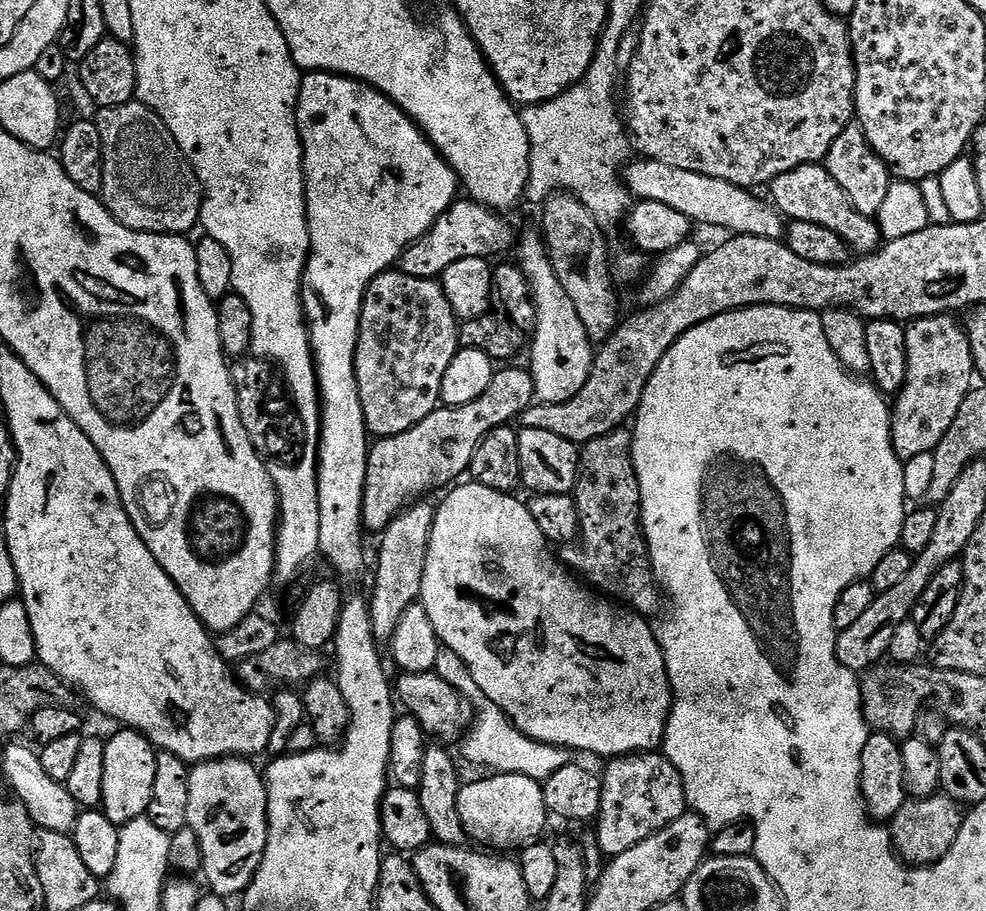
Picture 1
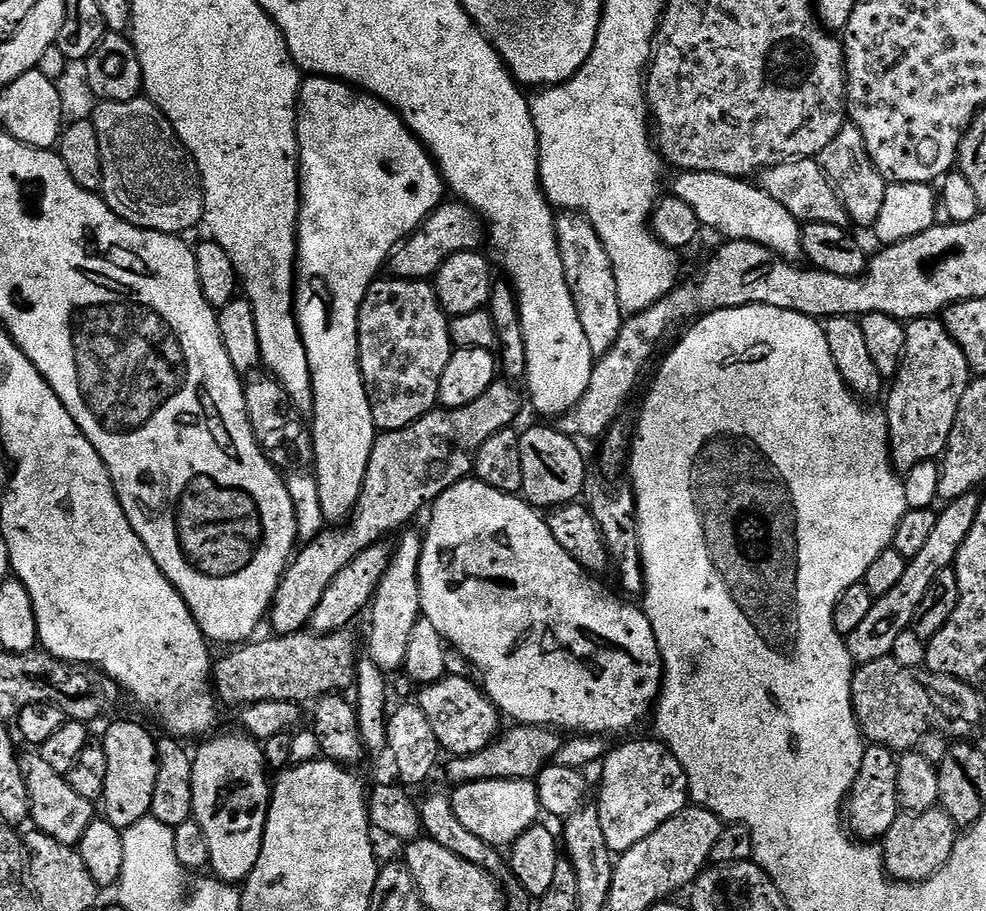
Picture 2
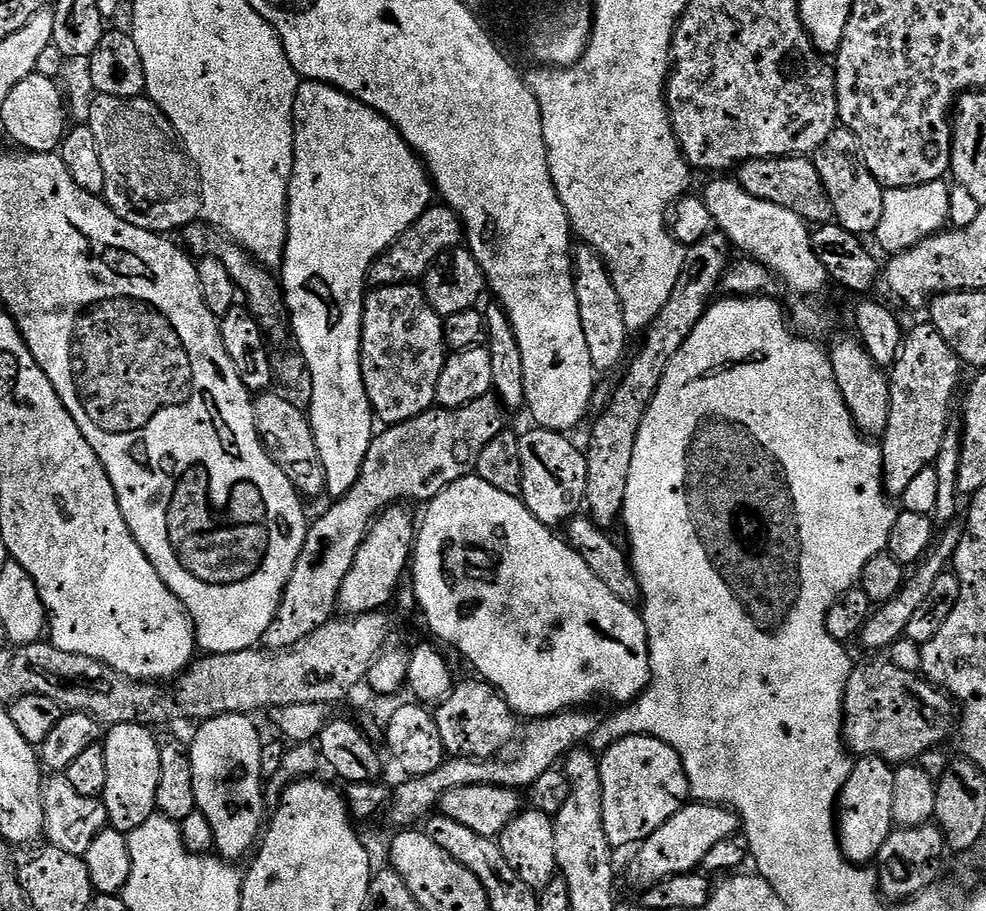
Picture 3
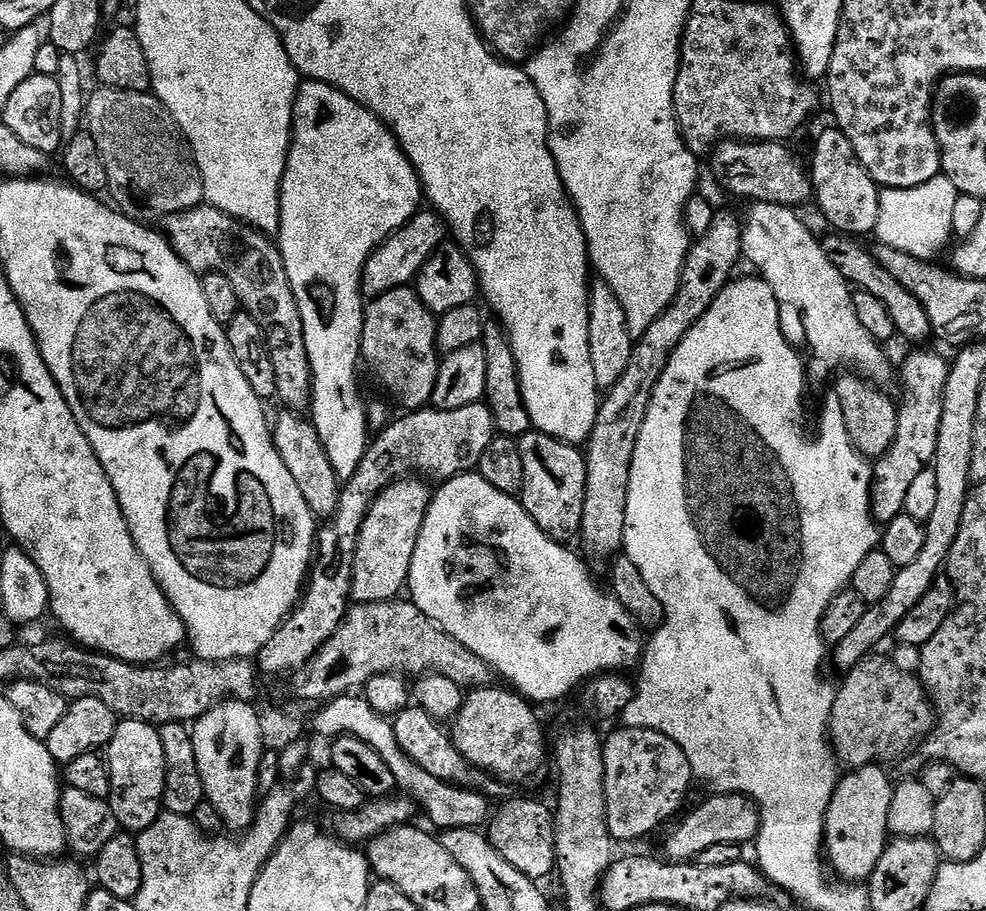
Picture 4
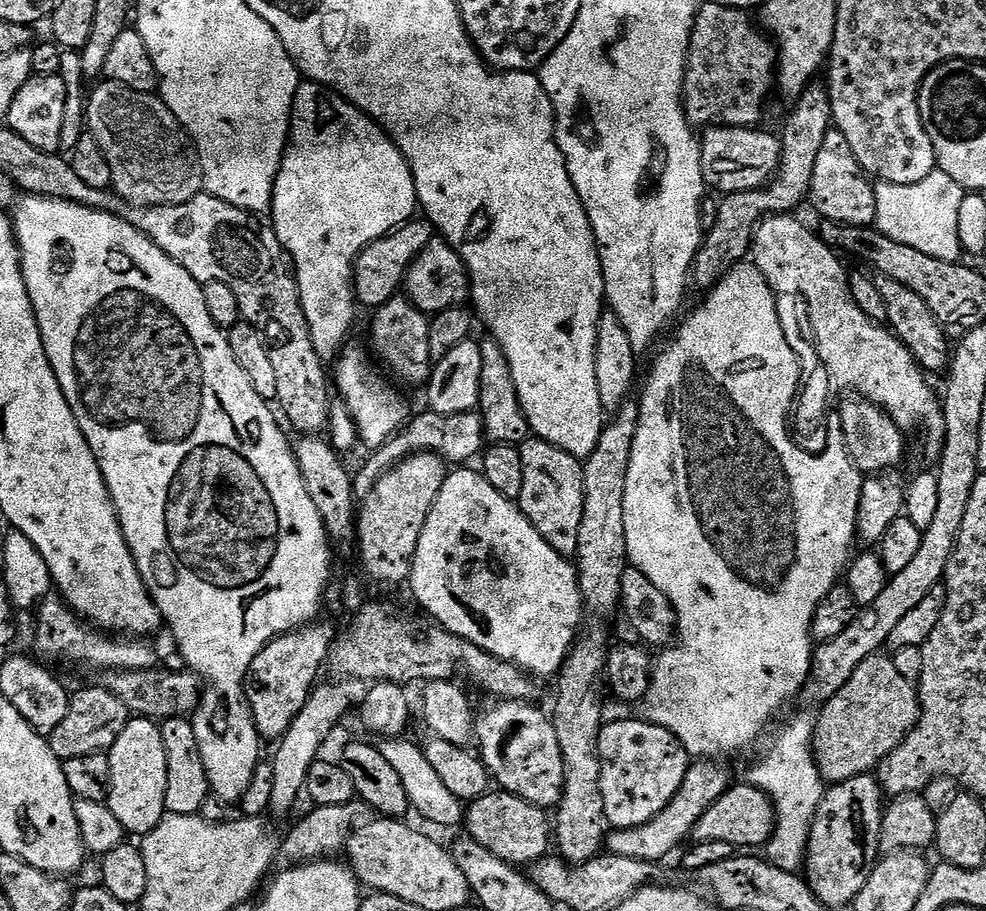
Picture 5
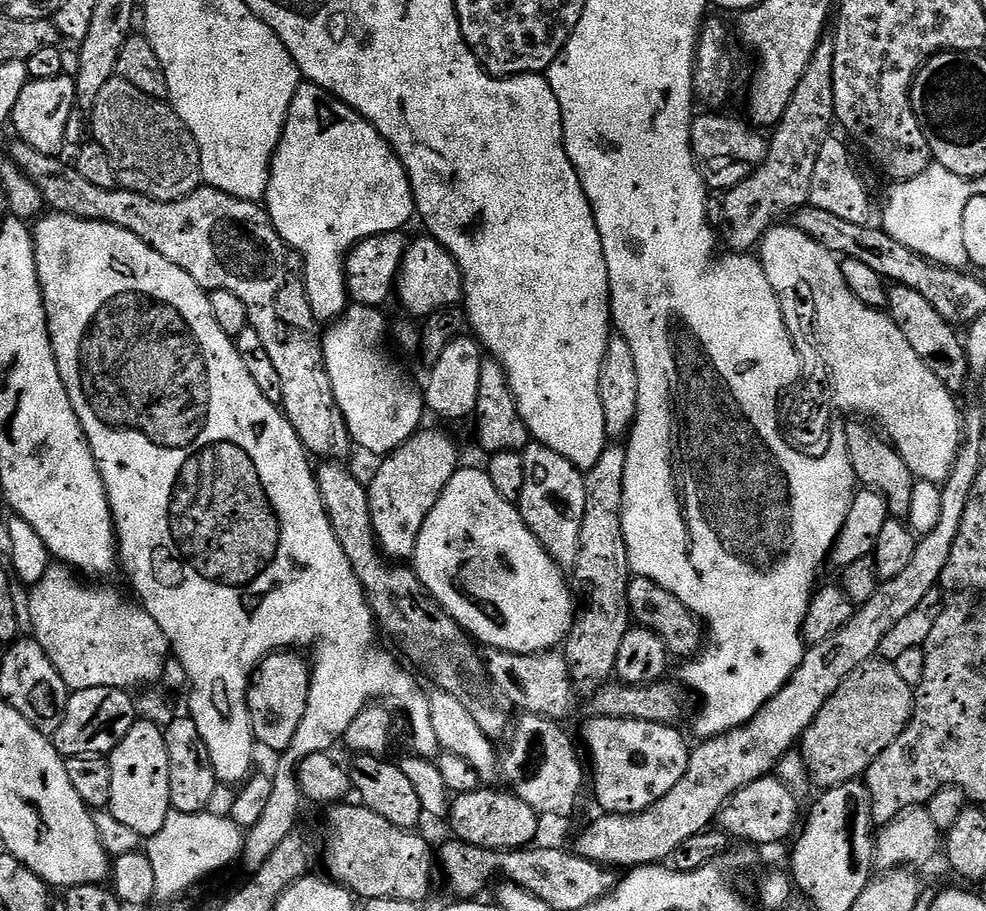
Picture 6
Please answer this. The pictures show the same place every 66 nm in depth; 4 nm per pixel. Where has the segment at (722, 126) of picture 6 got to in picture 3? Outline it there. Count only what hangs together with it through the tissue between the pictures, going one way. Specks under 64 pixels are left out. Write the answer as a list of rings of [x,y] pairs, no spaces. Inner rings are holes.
[[[766,156],[761,160],[745,160],[735,169],[734,179],[742,190],[746,190],[746,194],[786,206],[786,210],[794,210],[794,214],[801,216],[805,222],[819,226],[833,219],[826,186],[822,186],[822,178],[818,178],[815,163],[808,156]]]

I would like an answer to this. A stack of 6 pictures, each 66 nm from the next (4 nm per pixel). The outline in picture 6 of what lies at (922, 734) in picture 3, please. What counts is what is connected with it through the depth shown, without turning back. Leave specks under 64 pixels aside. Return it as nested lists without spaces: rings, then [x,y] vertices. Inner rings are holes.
[[[873,658],[868,660],[838,690],[834,690],[832,697],[818,710],[814,722],[804,731],[804,735],[798,745],[798,755],[804,761],[804,770],[807,779],[817,784],[817,789],[842,786],[851,780],[860,780],[869,766],[906,730],[906,726],[912,717],[912,702],[914,699],[913,685],[906,683],[898,675],[895,663],[890,660]]]

